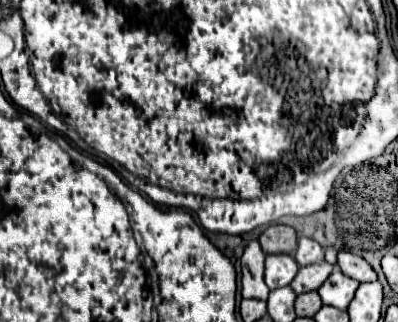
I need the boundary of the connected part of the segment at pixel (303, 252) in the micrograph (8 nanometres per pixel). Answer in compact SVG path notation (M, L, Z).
M300 237L294 259L298 261L300 267L312 265L312 263L322 263L324 261L324 247L310 237Z

